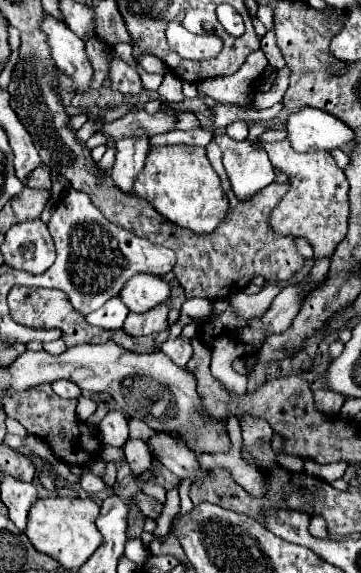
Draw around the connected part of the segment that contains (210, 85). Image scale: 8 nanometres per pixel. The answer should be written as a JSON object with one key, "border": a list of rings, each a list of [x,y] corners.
{"border":[[[261,50],[251,52],[237,74],[203,80],[197,84],[198,92],[220,102],[249,104],[255,96],[253,82],[261,76],[265,66],[267,66],[265,54]]]}

